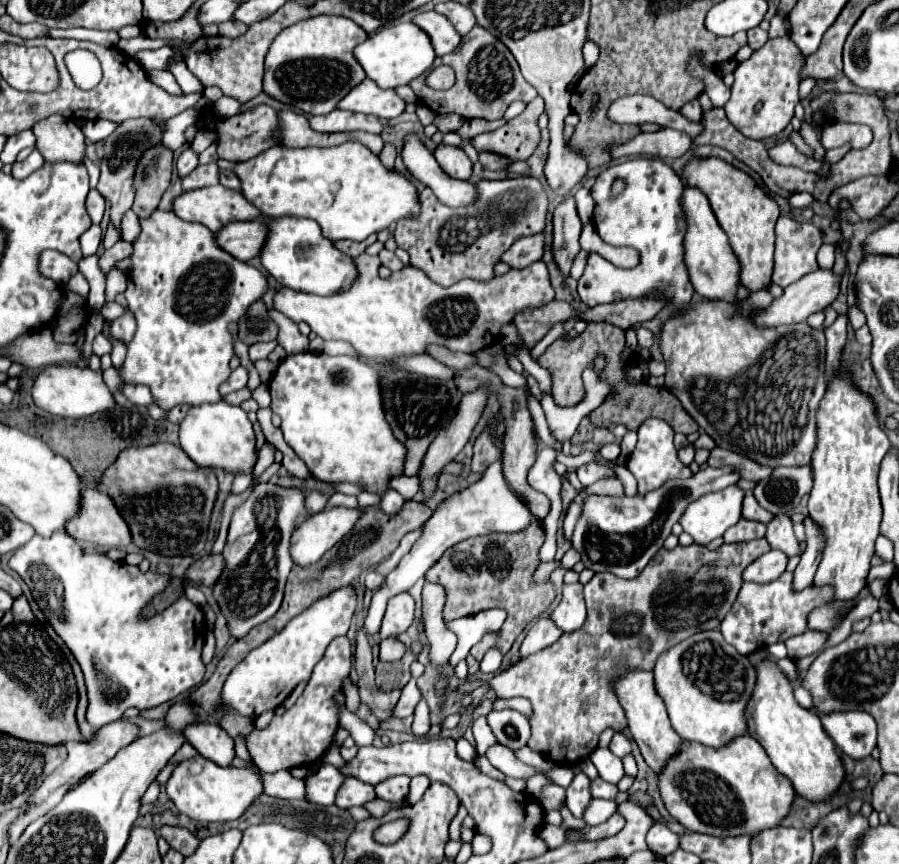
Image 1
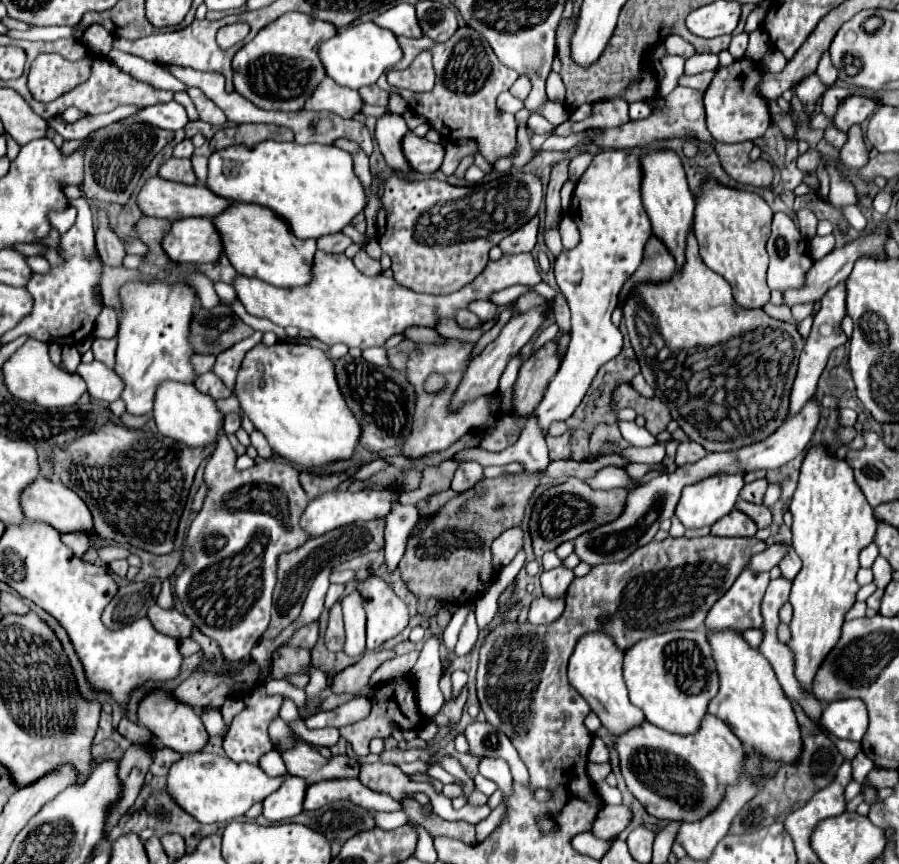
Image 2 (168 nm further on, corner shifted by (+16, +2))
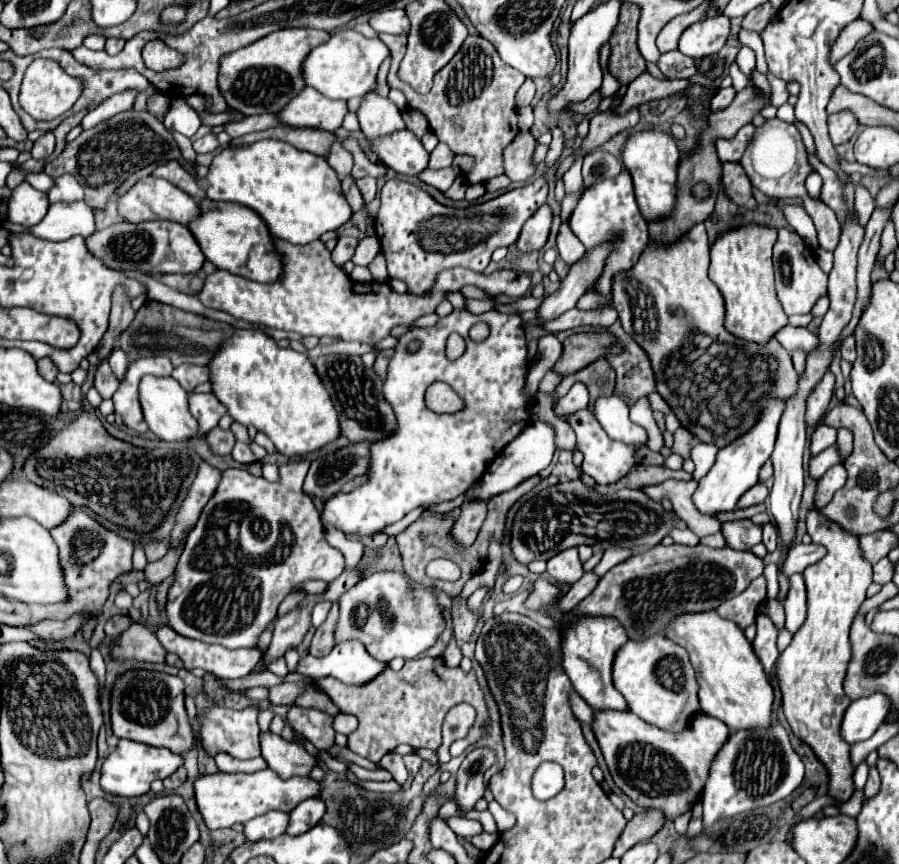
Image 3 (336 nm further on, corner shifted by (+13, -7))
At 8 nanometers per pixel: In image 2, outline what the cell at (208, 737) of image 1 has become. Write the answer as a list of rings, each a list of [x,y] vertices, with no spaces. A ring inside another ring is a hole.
[[[166,688],[150,690],[138,704],[138,724],[148,728],[160,740],[160,744],[170,750],[176,750],[180,754],[200,752],[208,742],[208,732],[198,716],[198,712],[192,706],[176,700],[172,694],[174,692],[166,690]]]

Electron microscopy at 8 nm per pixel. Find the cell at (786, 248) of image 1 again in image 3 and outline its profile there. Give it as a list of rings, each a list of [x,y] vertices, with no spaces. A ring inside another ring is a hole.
[[[781,227],[777,243],[773,247],[773,265],[775,265],[775,289],[777,299],[783,305],[787,315],[793,313],[809,313],[819,297],[827,295],[827,275],[821,271],[817,261],[813,261],[813,251],[805,245],[805,241],[791,229]]]

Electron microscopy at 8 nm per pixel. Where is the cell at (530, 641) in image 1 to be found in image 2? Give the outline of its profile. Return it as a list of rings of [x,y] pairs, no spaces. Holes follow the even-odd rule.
[[[540,596],[534,598],[530,604],[530,612],[528,612],[528,622],[532,624],[550,624],[552,620],[560,618],[560,614],[564,612],[564,596],[558,598],[548,598],[548,596]]]

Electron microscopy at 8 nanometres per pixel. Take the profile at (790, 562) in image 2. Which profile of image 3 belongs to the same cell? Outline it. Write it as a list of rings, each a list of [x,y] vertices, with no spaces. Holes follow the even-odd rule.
[[[795,573],[789,577],[791,579],[791,585],[789,585],[789,591],[787,591],[787,601],[783,601],[783,607],[785,607],[785,615],[787,615],[787,623],[785,627],[795,633],[803,619],[805,619],[805,581],[803,581],[803,575],[801,573]]]

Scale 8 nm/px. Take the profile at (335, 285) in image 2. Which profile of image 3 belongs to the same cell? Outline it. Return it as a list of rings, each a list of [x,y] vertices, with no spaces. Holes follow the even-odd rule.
[[[275,239],[277,251],[283,255],[285,273],[273,285],[255,283],[243,277],[237,277],[227,271],[215,271],[207,277],[199,299],[205,307],[221,309],[237,319],[259,323],[271,329],[295,331],[303,337],[331,337],[333,341],[359,341],[375,345],[391,335],[393,327],[407,325],[411,327],[419,317],[435,313],[441,301],[447,299],[447,293],[461,291],[465,285],[475,285],[491,295],[523,297],[531,289],[531,275],[525,271],[497,269],[491,275],[473,273],[469,269],[449,269],[439,273],[435,289],[427,297],[417,297],[409,293],[397,293],[389,283],[353,283],[349,275],[331,261],[329,251],[321,241],[311,241],[309,245],[291,245],[283,239]]]

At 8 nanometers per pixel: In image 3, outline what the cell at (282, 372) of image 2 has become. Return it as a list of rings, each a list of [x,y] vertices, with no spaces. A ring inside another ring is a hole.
[[[235,329],[235,335],[221,345],[221,351],[213,357],[209,369],[213,393],[227,407],[229,415],[237,423],[243,423],[247,427],[253,425],[257,431],[265,433],[281,455],[303,457],[341,437],[339,415],[335,413],[331,397],[327,389],[323,389],[323,383],[319,381],[319,375],[315,373],[315,365],[311,363],[311,359],[305,353],[297,353],[293,349],[279,349],[275,341],[269,339],[263,331]]]

